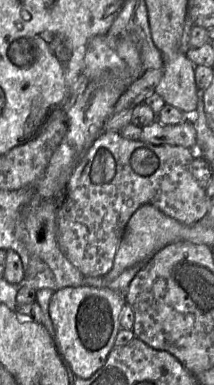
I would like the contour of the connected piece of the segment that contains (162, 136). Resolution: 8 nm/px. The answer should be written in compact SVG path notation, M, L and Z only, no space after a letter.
M190 117L176 125L162 124L157 119L142 128L141 140L153 145L173 145L196 151L196 130Z

